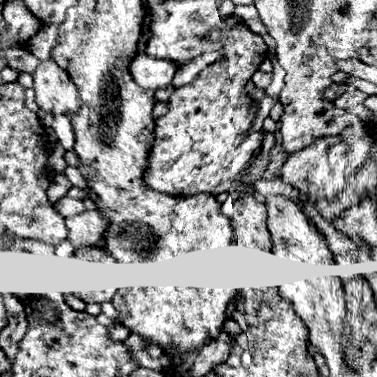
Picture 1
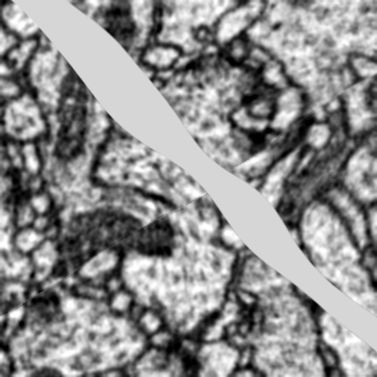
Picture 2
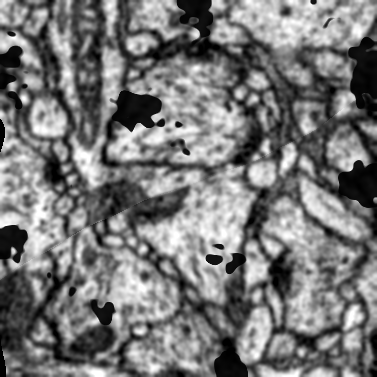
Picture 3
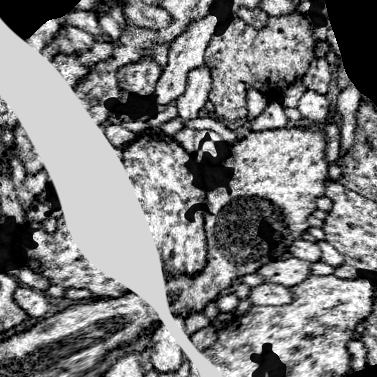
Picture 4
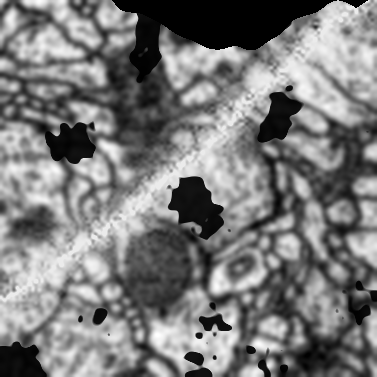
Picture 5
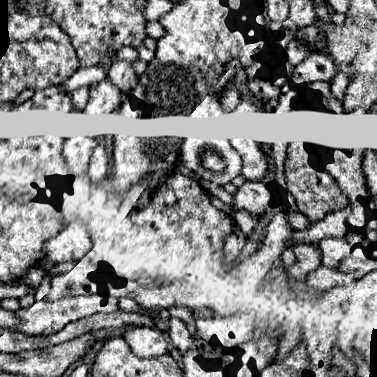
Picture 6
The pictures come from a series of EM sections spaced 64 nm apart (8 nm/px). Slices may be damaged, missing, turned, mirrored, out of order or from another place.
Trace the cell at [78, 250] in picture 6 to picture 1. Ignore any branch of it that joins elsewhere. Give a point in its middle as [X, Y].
[56, 93]

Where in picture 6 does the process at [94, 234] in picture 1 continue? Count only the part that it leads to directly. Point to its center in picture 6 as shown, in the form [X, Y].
[103, 98]

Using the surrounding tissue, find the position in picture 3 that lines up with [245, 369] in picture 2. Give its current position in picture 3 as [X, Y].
[274, 343]

